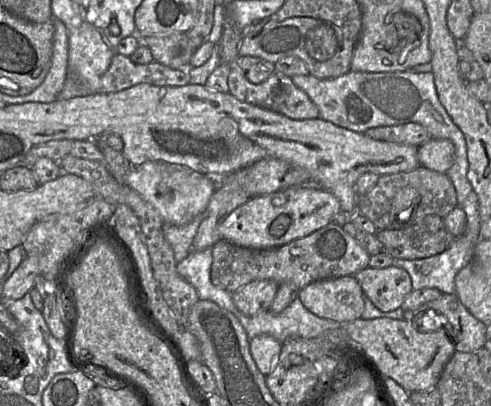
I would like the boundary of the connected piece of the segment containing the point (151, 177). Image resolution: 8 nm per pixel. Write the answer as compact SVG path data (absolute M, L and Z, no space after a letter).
M146 161L139 166L130 164L125 184L149 202L159 212L164 223L175 226L184 226L205 212L216 190L215 182L206 175L187 166L164 161Z

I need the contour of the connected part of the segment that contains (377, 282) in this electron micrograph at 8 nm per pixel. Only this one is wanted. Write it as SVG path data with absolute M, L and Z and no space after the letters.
M367 267L356 274L364 294L382 312L400 308L413 291L410 275L401 267Z

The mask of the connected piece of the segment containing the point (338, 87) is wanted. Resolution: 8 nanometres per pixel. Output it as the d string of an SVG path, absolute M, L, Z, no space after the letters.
M409 69L370 73L350 70L332 79L319 79L311 74L296 75L291 79L317 106L318 118L337 126L364 133L374 127L418 123L430 132L432 138L450 140L455 147L455 159L445 174L455 187L458 205L461 206L473 191L467 179L468 160L465 137L439 101L432 71L418 73Z

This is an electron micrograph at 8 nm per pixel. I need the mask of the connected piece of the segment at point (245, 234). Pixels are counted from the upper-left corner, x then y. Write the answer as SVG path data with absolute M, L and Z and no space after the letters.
M291 187L250 198L223 220L219 232L222 239L236 246L271 249L308 236L334 222L341 211L338 199L321 187Z

